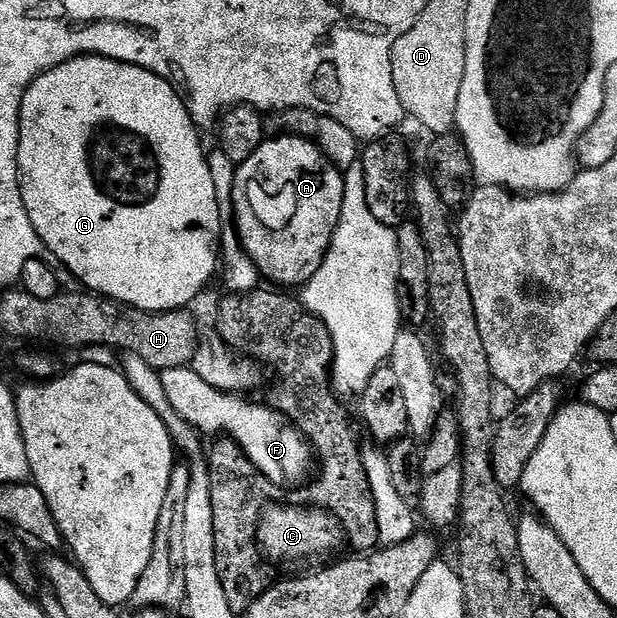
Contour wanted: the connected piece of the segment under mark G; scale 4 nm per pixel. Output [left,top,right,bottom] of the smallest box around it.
[18,54,224,312]

